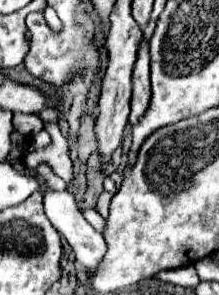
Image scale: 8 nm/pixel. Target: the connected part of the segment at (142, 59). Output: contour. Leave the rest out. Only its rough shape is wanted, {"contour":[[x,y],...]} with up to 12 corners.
{"contour":[[149,45],[139,47],[133,71],[129,123],[145,115],[151,99]]}

